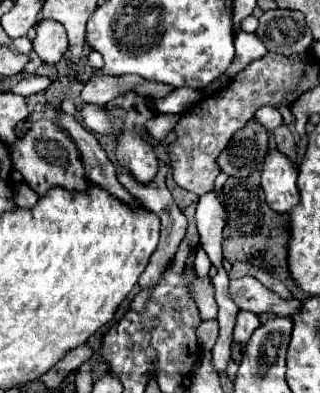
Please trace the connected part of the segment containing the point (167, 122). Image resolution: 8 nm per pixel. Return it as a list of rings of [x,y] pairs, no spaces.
[[[156,114],[154,118],[150,118],[146,122],[146,130],[148,130],[148,134],[152,134],[156,138],[164,138],[166,134],[172,132],[172,128],[176,126],[176,122],[180,118],[182,116],[174,116],[174,114]]]

